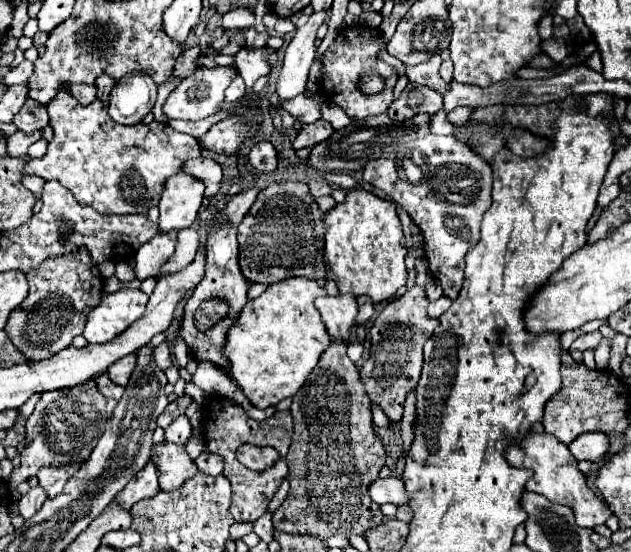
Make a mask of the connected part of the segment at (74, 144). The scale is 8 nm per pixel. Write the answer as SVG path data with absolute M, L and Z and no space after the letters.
M65 86L59 88L57 96L47 104L49 120L55 130L53 140L49 142L47 154L43 158L33 158L25 164L25 174L41 176L45 180L57 180L65 188L69 188L75 196L75 200L81 206L91 206L99 214L147 214L151 206L157 206L165 178L173 176L177 170L181 170L181 164L189 158L197 158L201 154L199 142L189 136L173 130L169 124L117 124L109 118L108 102L96 99L89 106L81 106L67 90Z

